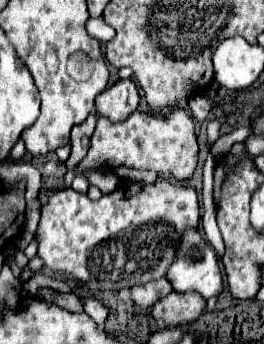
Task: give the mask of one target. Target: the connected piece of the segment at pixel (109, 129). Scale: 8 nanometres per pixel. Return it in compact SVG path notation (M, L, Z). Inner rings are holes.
M176 106L166 118L154 116L136 110L122 122L110 122L108 118L98 118L96 132L92 136L92 144L88 156L74 168L67 171L64 177L66 186L70 186L75 175L86 170L110 170L118 166L128 166L136 170L154 170L162 178L170 178L176 182L184 182L192 178L192 172L198 164L198 142L196 142L196 128L192 116L182 108ZM118 130L118 136L112 136Z

